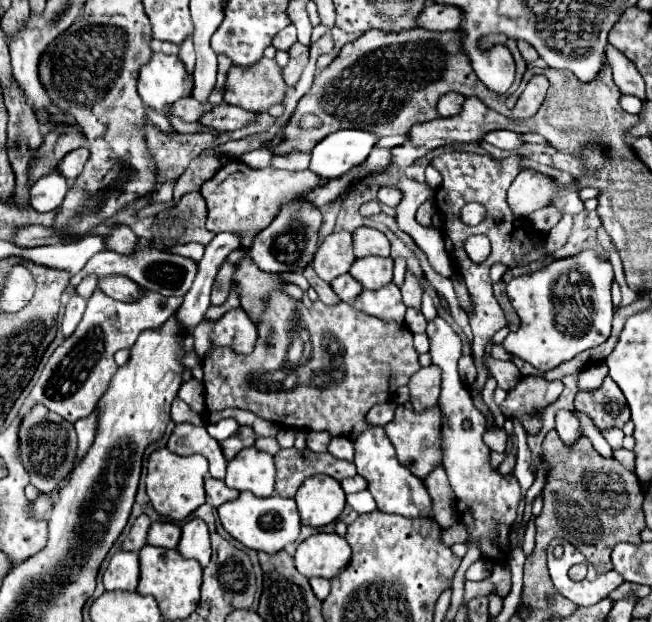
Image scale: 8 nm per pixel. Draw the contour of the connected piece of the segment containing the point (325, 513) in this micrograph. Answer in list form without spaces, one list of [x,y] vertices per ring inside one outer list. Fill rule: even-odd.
[[[315,474],[301,484],[299,492],[295,494],[295,502],[301,522],[305,526],[321,528],[339,518],[345,508],[345,492],[335,478]]]

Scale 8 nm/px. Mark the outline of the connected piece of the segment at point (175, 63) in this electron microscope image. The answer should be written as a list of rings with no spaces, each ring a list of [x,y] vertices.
[[[155,52],[149,64],[141,68],[137,88],[145,106],[163,112],[177,100],[191,96],[193,76],[187,72],[179,56]]]

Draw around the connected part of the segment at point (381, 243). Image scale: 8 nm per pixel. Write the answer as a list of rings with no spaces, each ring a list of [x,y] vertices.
[[[361,226],[353,230],[353,246],[355,246],[355,256],[365,258],[365,256],[389,256],[389,240],[383,232]]]

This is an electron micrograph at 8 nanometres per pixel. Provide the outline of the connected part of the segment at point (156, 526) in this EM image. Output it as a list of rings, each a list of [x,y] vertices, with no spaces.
[[[153,522],[147,534],[147,544],[161,548],[177,548],[181,538],[181,528],[173,522]]]

